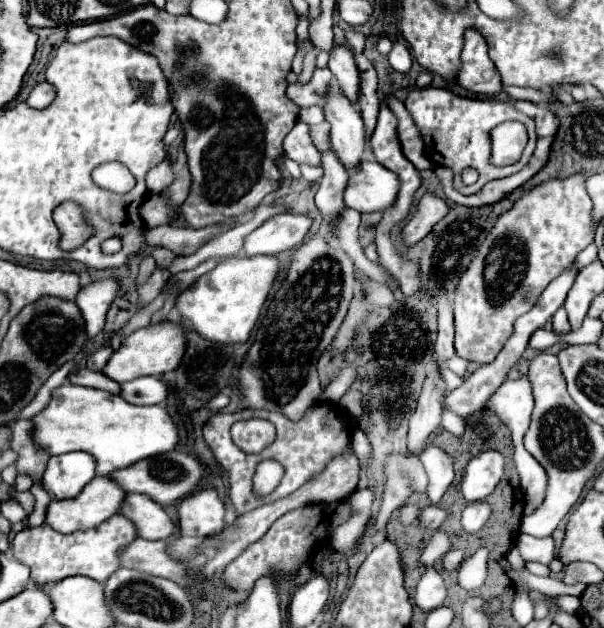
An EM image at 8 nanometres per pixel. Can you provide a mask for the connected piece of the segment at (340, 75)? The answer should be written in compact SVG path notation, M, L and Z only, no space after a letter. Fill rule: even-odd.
M334 46L330 50L328 70L334 74L334 80L338 82L342 94L356 102L358 98L358 68L354 64L354 54L346 46Z

